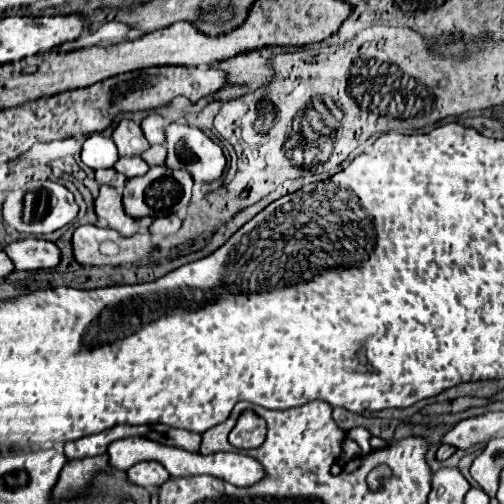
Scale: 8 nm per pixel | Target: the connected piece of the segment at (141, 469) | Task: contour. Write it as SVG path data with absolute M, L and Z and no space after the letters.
M140 462L127 471L127 479L140 486L160 486L168 480L168 472L158 462Z

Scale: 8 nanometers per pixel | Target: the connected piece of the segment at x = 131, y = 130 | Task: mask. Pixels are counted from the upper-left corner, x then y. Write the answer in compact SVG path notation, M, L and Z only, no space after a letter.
M124 118L118 122L114 134L112 134L120 156L142 156L142 152L146 152L146 148L150 146L140 124Z

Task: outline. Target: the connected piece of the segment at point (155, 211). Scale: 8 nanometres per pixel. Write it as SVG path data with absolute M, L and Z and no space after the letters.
M154 166L144 176L132 178L126 182L124 188L124 208L128 216L144 218L144 216L168 216L180 208L186 208L192 198L192 178L188 172L182 170L168 170L166 166Z

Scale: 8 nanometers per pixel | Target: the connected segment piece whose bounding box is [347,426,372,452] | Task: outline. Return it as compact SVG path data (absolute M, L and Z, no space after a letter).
M362 426L352 428L352 430L347 433L347 437L356 442L364 452L370 450L370 446L368 446L368 444L370 444L370 436L372 436L372 434L370 434L366 428L362 428Z

